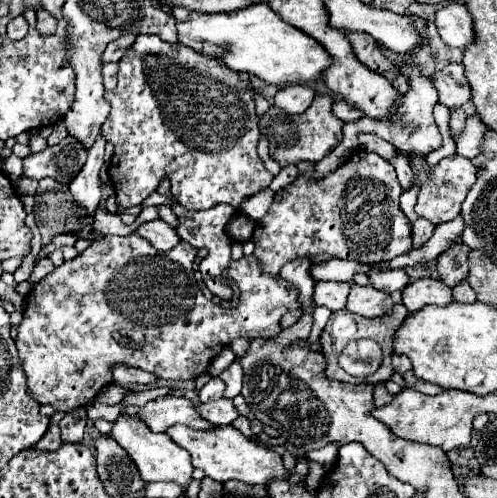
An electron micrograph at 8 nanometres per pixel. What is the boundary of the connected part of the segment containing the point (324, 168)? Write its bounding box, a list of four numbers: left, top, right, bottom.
[313,44,441,178]

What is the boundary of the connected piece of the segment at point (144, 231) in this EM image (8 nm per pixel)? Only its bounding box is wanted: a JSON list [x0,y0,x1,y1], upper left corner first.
[137,220,181,250]

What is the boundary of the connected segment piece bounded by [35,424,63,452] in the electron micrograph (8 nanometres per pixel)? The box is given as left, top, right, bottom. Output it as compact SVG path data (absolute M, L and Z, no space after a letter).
M51 424L45 438L41 438L41 442L37 442L35 450L41 450L41 452L49 452L49 450L57 450L61 446L61 436L59 436L59 426L57 424Z

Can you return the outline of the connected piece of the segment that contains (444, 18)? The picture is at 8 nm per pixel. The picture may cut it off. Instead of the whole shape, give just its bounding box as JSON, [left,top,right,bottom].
[437,4,475,50]

